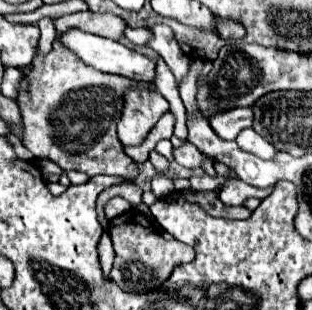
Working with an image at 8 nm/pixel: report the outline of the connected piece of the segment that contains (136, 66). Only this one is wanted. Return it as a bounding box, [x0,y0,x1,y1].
[61,31,157,83]

